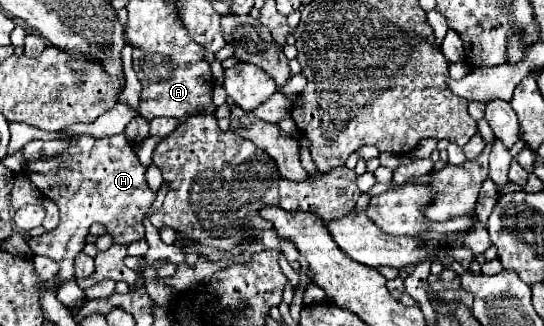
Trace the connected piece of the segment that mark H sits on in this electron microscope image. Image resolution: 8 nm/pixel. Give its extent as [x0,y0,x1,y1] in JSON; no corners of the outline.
[25,134,155,290]

